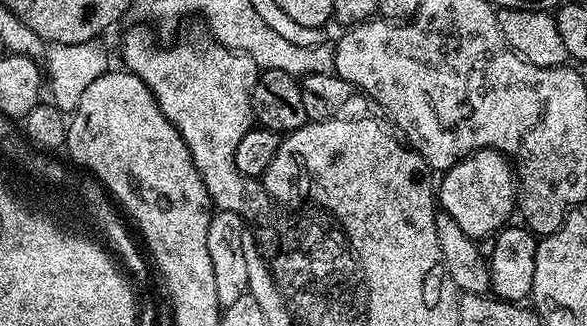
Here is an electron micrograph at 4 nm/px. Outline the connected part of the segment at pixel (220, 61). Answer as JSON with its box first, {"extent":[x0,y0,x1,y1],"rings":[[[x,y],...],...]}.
{"extent":[121,34,271,219],"rings":[[[130,34],[122,42],[121,65],[131,74],[140,76],[144,84],[154,93],[160,112],[180,132],[184,144],[188,144],[188,152],[196,164],[196,172],[200,172],[200,180],[208,192],[211,203],[218,210],[227,210],[242,215],[243,219],[261,219],[269,211],[271,201],[265,188],[257,178],[249,178],[240,172],[236,164],[236,147],[244,137],[244,132],[252,128],[254,113],[250,97],[256,84],[260,68],[252,56],[241,54],[239,50],[230,50],[227,46],[213,40],[206,42],[182,42],[179,46],[170,46],[165,50],[154,42],[149,42],[142,34]]]}

